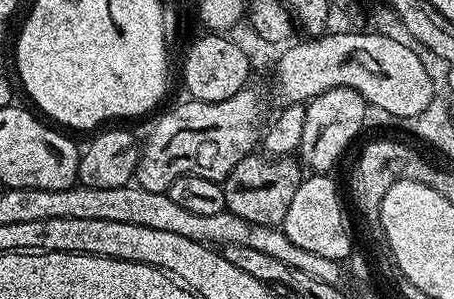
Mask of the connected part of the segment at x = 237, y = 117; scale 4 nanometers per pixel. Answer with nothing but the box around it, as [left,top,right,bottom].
[134,88,265,192]

